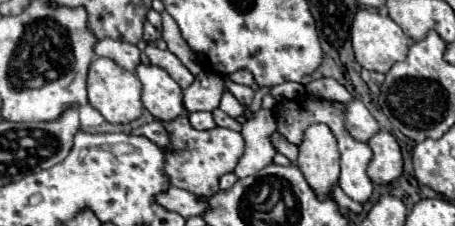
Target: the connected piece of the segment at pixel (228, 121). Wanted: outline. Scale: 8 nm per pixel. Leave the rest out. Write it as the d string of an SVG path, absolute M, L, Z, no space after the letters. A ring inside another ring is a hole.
M219 108L215 109L212 114L217 126L230 128L237 132L241 131L242 125L237 122L236 119L222 112L222 110L220 110Z

